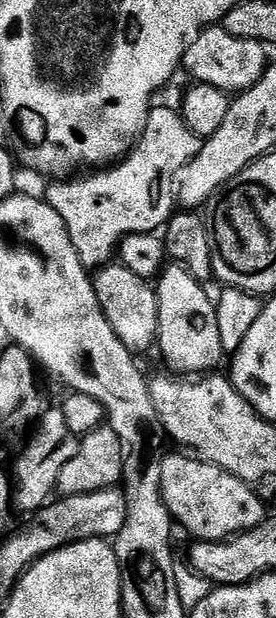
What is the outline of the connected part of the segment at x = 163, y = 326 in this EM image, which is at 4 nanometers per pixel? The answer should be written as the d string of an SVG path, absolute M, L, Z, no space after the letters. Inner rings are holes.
M171 264L159 274L155 295L159 301L159 337L157 339L157 350L163 353L167 361L166 369L179 376L206 376L220 369L223 358L225 362L225 351L221 344L221 332L217 328L216 303L213 298L206 294L204 283L198 282L184 266Z

